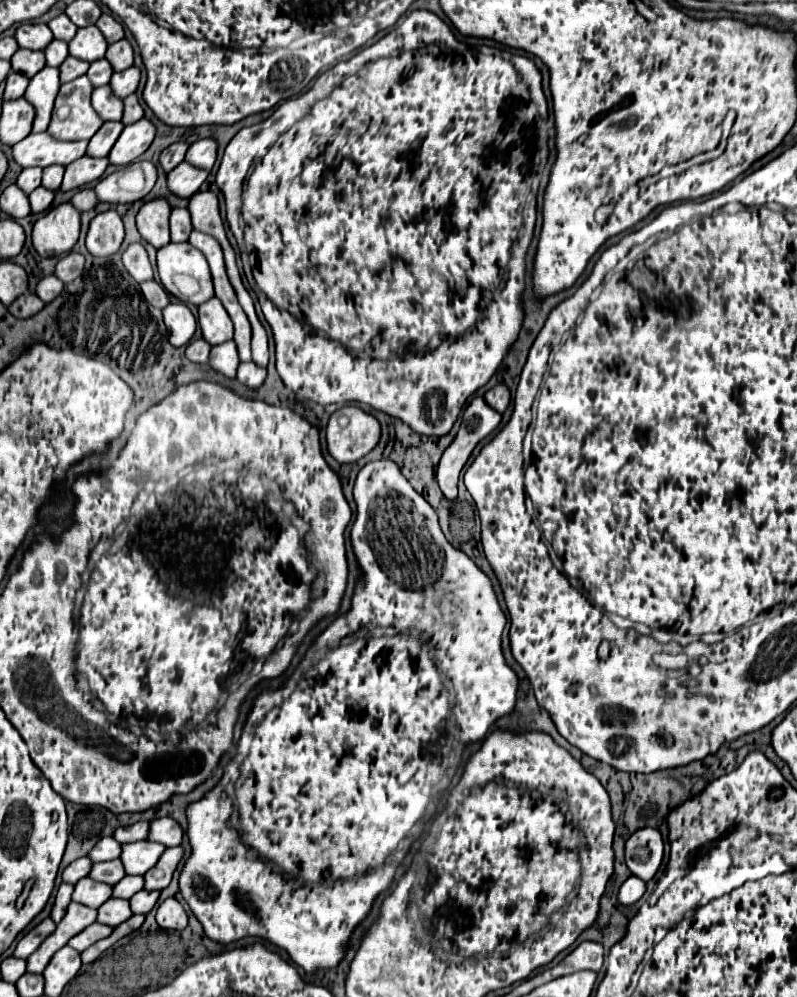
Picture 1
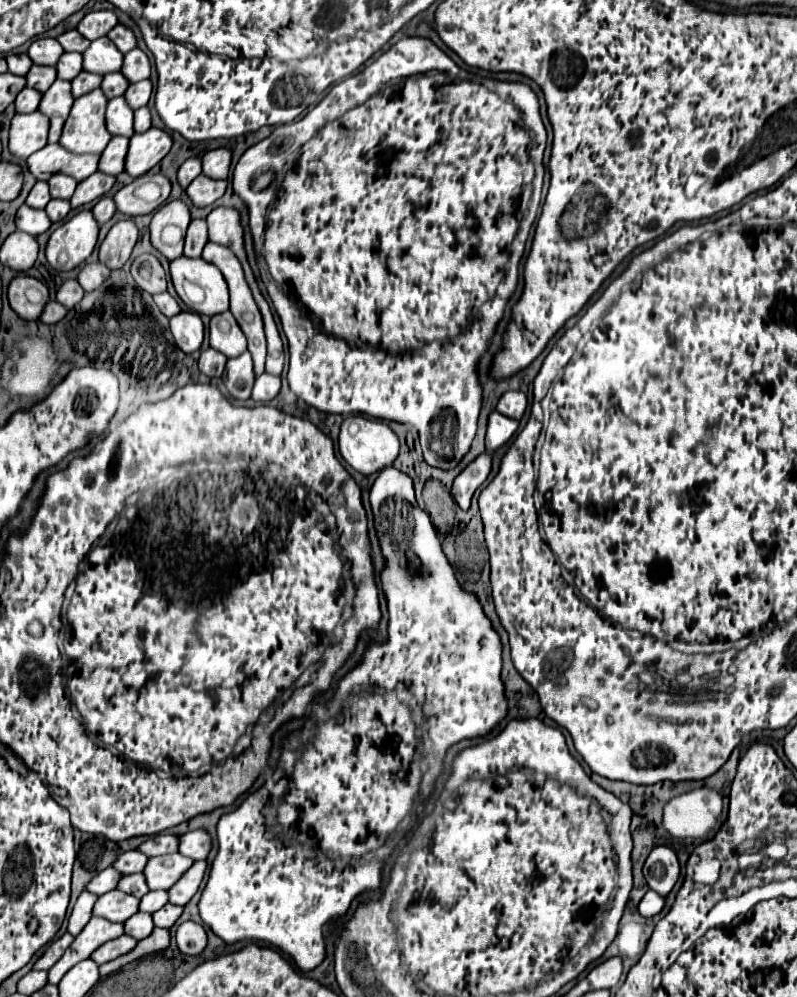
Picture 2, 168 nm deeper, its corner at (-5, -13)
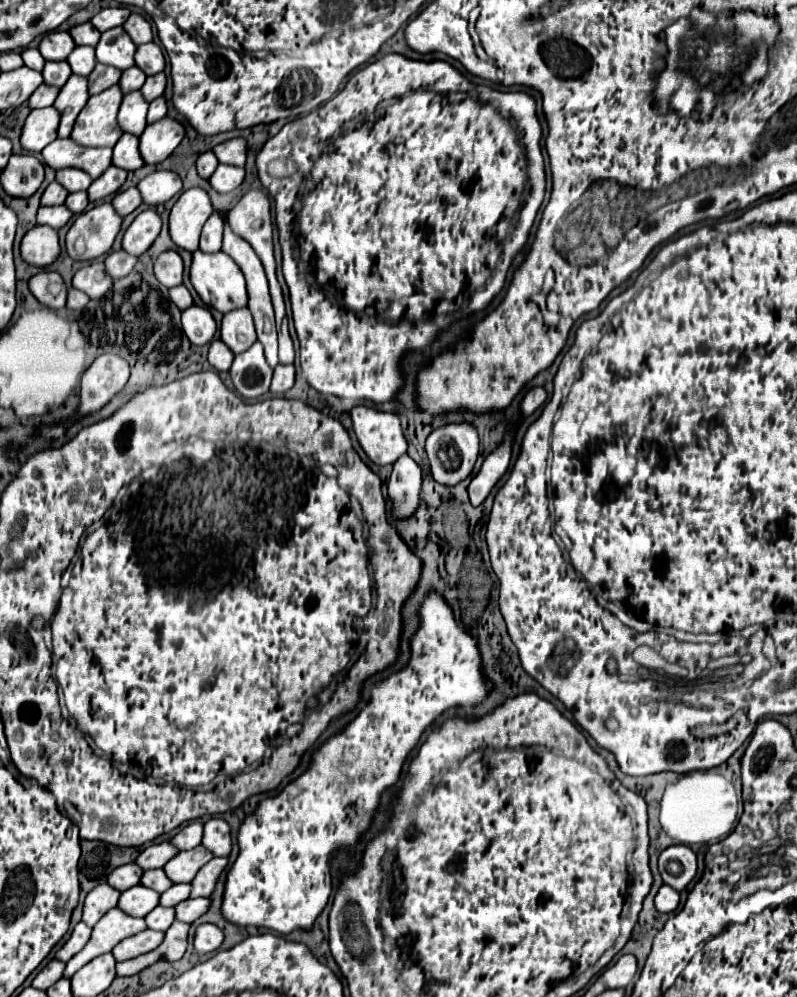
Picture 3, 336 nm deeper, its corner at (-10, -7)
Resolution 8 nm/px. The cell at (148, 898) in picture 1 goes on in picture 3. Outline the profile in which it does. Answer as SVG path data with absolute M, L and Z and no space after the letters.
M204 897L198 899L188 899L188 901L180 901L180 905L176 905L176 919L184 921L184 923L194 923L202 913L206 913L210 901Z

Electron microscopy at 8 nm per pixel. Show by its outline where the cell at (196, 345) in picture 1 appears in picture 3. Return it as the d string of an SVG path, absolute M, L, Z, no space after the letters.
M212 341L210 343L210 351L208 351L208 363L216 369L216 371L228 371L230 365L234 361L234 353L220 341Z

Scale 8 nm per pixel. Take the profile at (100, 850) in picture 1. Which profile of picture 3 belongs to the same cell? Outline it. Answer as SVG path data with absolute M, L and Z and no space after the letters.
M168 841L164 843L158 843L158 845L150 845L146 847L140 857L136 857L136 865L140 865L140 869L158 869L158 867L164 867L166 861L170 857L174 857L178 853L176 847L172 847Z

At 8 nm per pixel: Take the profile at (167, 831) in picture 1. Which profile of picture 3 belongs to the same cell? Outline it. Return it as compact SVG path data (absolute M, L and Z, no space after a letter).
M212 817L210 821L204 823L204 841L202 845L210 849L214 857L228 857L232 849L232 839L230 839L230 827L224 819Z

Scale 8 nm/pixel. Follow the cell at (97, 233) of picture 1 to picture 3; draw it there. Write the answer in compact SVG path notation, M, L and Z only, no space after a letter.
M154 209L142 211L126 229L122 237L122 249L132 255L144 253L152 245L152 241L158 237L160 227L162 227L160 215Z

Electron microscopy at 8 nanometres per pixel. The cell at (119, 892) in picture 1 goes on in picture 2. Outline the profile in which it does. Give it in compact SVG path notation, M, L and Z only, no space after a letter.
M149 891L149 893L141 899L139 911L155 913L155 911L159 911L163 905L167 905L167 903L169 903L169 895L167 895L167 891Z

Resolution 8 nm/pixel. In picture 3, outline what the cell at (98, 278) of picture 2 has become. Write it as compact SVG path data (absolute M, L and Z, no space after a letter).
M114 251L104 259L104 267L112 279L120 279L120 277L128 275L132 271L134 263L136 263L136 257L128 255L124 251Z

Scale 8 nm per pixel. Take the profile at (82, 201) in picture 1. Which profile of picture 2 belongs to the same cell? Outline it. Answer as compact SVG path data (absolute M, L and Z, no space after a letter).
M101 197L99 203L93 207L93 215L101 225L107 223L115 215L115 211L117 211L117 207L115 207L113 197Z

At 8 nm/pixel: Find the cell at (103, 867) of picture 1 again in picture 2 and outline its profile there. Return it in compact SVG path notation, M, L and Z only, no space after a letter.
M133 873L133 875L123 875L123 879L119 881L119 891L125 891L129 895L135 895L135 897L143 897L145 893L149 893L149 887L147 887L147 881L145 881L145 875L143 873Z

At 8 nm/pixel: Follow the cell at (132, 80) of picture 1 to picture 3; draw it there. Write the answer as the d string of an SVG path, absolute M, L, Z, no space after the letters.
M156 73L156 75L152 75L152 77L148 77L144 81L140 91L142 91L144 99L150 103L150 101L158 99L164 93L164 87L166 87L166 75L164 73Z

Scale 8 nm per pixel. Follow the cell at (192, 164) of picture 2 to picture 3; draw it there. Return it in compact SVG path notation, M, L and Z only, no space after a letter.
M204 151L204 153L198 157L198 161L196 161L198 175L200 175L202 179L208 179L208 177L214 173L216 165L218 165L218 159L216 159L216 155L214 155L212 151Z

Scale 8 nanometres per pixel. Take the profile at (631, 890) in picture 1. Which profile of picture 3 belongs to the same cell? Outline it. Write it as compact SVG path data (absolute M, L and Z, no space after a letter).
M662 885L660 891L656 893L656 899L654 899L654 905L656 905L656 909L658 909L660 913L670 913L670 911L674 911L674 909L678 907L678 903L680 903L678 891L672 889L672 887L668 887L668 885Z

